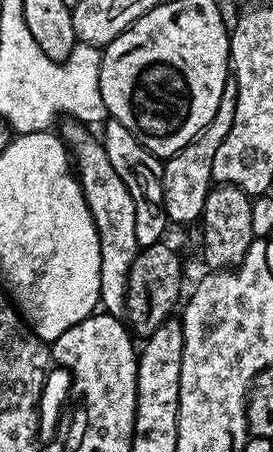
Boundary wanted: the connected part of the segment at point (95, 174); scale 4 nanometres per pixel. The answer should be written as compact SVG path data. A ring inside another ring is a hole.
M65 119L65 124L58 128L58 135L68 148L69 157L74 165L77 180L82 186L82 194L86 198L86 206L94 218L94 226L98 230L98 246L100 247L100 298L101 301L123 301L128 292L128 271L134 262L136 253L140 251L138 238L134 238L134 198L130 198L130 190L118 178L118 173L106 158L101 137L96 136L89 125L75 119Z

